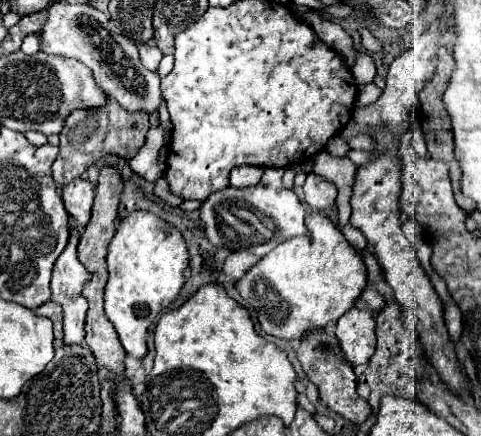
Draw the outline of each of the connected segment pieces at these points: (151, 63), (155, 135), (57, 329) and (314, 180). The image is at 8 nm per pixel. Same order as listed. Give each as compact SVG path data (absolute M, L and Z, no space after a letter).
M136 42L136 45L138 47L142 65L150 71L157 71L159 63L163 57L160 50L150 43L140 44L139 42Z
M160 126L150 128L146 144L142 146L142 150L130 160L130 166L136 174L140 174L142 178L146 178L148 182L156 182L158 178L164 176L164 172L168 170L168 164L160 160L160 148L164 146L164 132Z
M46 302L40 308L36 308L36 314L48 316L54 322L54 338L62 340L62 308L56 302Z
M308 174L306 182L304 182L304 194L306 194L306 204L312 208L312 210L326 210L330 208L334 202L336 202L336 186L322 180L320 176L316 174Z

